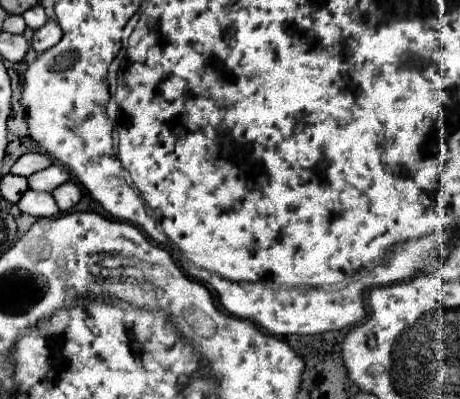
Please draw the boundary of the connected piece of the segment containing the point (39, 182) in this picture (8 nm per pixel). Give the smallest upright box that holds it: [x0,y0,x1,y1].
[27,164,69,192]

